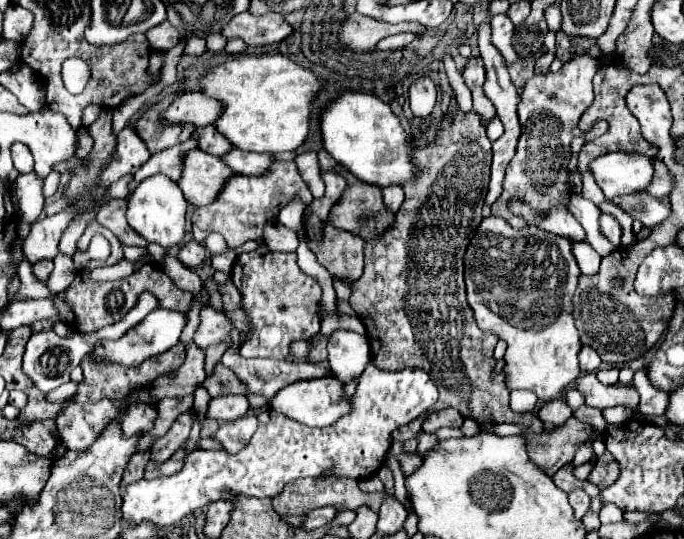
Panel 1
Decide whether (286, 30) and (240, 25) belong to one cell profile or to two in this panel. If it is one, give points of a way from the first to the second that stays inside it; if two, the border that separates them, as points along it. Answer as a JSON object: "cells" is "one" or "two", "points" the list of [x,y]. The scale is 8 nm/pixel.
{"cells":"one","points":[[261,41]]}

